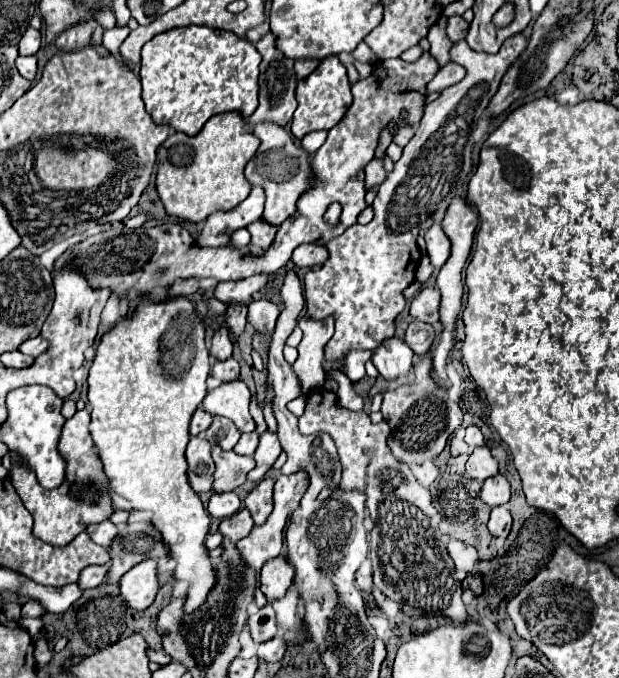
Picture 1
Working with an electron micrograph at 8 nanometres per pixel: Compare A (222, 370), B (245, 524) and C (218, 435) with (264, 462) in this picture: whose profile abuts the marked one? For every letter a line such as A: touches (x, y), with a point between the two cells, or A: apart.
A: apart
B: apart
C: apart

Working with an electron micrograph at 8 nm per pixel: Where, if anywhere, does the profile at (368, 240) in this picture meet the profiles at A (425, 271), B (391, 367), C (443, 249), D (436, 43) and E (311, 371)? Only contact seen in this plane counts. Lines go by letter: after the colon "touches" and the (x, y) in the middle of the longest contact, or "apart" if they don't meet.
A: touches (416, 268)
B: touches (383, 342)
C: touches (431, 225)
D: touches (449, 53)
E: touches (331, 335)

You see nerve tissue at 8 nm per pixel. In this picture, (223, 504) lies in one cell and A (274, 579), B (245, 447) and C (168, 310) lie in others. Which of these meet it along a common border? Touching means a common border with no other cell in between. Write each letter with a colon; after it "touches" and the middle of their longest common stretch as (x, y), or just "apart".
A: apart
B: apart
C: touches (209, 514)

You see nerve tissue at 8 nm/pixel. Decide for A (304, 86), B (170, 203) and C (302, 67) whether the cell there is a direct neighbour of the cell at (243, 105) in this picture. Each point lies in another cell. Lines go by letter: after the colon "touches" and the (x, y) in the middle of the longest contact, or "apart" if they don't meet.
A: apart
B: touches (208, 120)
C: apart

